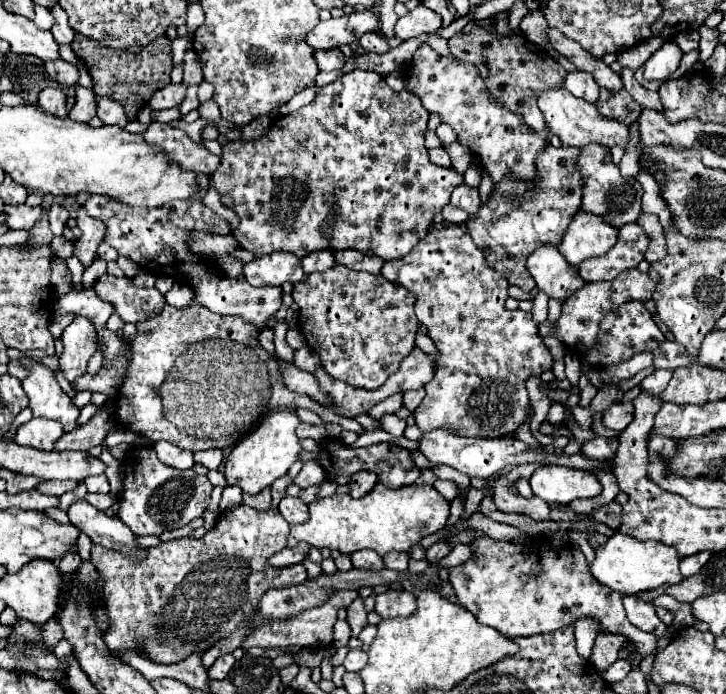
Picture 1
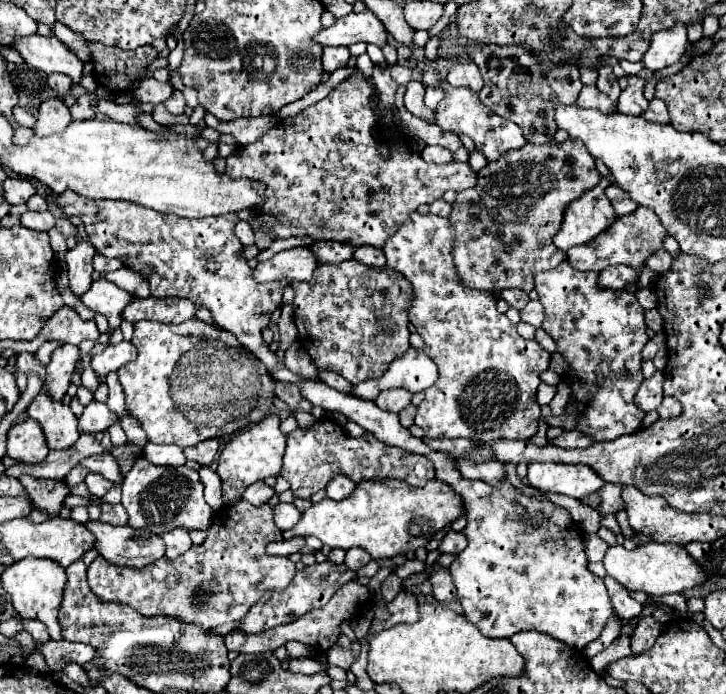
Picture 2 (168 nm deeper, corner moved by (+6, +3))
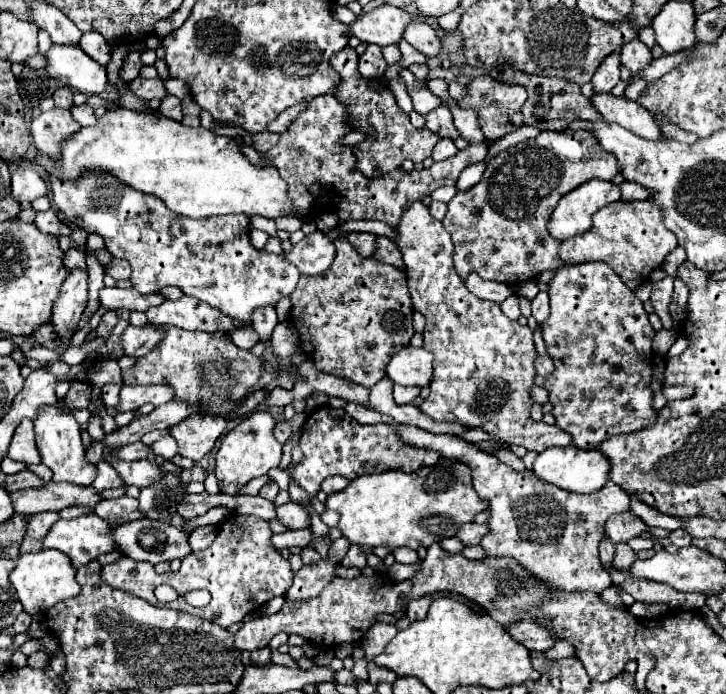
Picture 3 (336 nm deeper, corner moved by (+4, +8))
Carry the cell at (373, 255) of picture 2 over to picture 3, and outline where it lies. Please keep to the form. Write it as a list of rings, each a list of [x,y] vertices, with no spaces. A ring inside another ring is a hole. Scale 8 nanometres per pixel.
[[[378,237],[378,247],[376,247],[376,253],[374,257],[382,263],[388,263],[388,265],[394,265],[398,269],[404,269],[404,263],[402,263],[402,257],[400,257],[400,249],[394,245],[392,239],[388,237]]]

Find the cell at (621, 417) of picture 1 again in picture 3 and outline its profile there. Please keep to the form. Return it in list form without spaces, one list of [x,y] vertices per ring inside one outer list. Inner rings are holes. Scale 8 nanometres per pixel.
[[[594,261],[562,265],[548,281],[548,295],[550,317],[542,323],[542,337],[556,369],[546,379],[544,387],[554,405],[552,415],[556,417],[556,425],[572,435],[578,449],[594,449],[612,435],[632,433],[652,425],[658,413],[652,411],[652,391],[648,383],[654,365],[652,337],[656,331],[650,327],[642,301],[622,283],[610,265]]]

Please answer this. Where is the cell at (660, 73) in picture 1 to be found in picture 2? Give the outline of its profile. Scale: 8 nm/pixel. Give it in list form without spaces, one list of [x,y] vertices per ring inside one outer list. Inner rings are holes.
[[[676,22],[670,30],[654,32],[650,38],[650,48],[644,54],[642,62],[650,70],[662,70],[666,66],[672,66],[680,60],[688,46],[686,38],[686,26],[682,22]]]

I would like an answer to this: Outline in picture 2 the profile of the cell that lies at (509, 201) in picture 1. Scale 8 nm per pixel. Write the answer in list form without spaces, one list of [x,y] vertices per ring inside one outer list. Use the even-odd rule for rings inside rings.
[[[568,138],[566,142],[548,142],[548,144],[526,144],[518,150],[502,154],[496,162],[488,162],[478,172],[476,186],[458,192],[452,214],[448,216],[454,226],[454,266],[460,276],[460,282],[472,290],[500,292],[506,288],[520,288],[532,292],[534,274],[556,268],[566,260],[566,252],[558,250],[552,242],[552,236],[560,230],[564,208],[570,200],[582,196],[600,182],[596,162],[586,150],[582,140]]]

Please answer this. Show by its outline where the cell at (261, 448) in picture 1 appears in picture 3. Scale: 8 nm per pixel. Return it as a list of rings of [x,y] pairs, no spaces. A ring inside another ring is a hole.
[[[254,411],[252,415],[246,415],[240,425],[236,425],[232,431],[226,433],[226,437],[220,443],[220,449],[216,453],[216,477],[220,485],[220,493],[226,495],[240,495],[240,489],[254,477],[260,477],[268,473],[272,467],[280,465],[282,459],[282,443],[274,435],[276,419],[268,411]]]

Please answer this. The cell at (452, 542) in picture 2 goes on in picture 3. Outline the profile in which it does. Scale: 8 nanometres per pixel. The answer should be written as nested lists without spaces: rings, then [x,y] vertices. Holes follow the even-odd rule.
[[[466,523],[458,529],[456,537],[464,543],[464,545],[478,545],[482,535],[488,531],[486,525],[476,525],[476,523]]]

